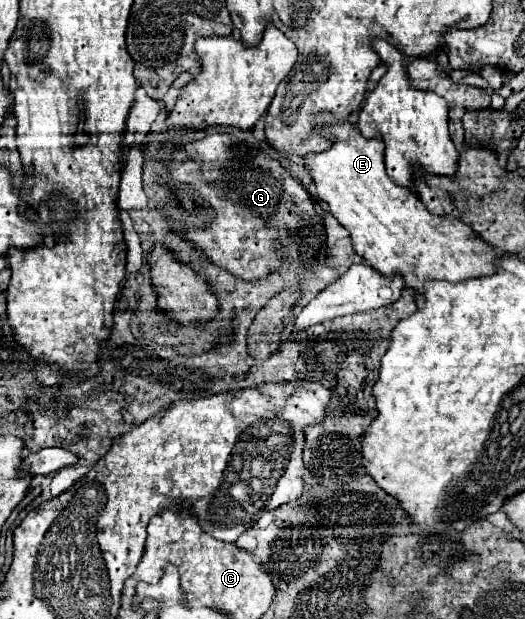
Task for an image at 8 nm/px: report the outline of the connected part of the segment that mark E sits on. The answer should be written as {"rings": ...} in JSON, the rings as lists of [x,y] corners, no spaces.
{"rings":[[[333,118],[333,122],[317,124],[313,130],[323,136],[333,136],[333,144],[325,152],[305,154],[305,168],[313,178],[317,198],[327,202],[329,212],[349,230],[355,252],[363,256],[373,268],[387,276],[401,274],[405,278],[405,286],[417,292],[423,292],[423,280],[427,278],[461,282],[493,272],[493,258],[497,256],[495,250],[471,228],[467,228],[465,222],[459,222],[451,216],[431,214],[411,188],[399,186],[387,176],[383,164],[383,140],[379,140],[379,136],[365,138],[357,126],[339,118]]]}

